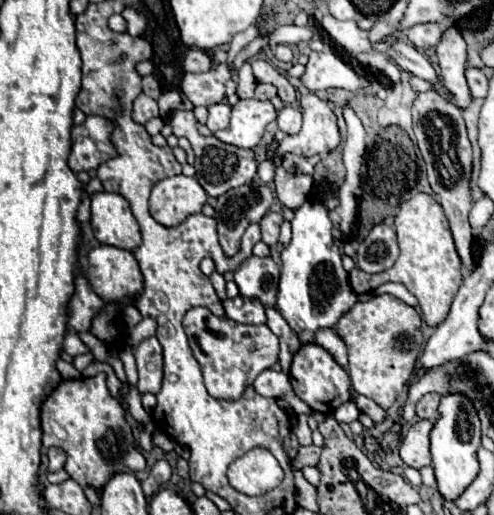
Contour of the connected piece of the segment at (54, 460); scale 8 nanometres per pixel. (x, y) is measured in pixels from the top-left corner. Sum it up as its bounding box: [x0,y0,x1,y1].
[47,446,65,472]

